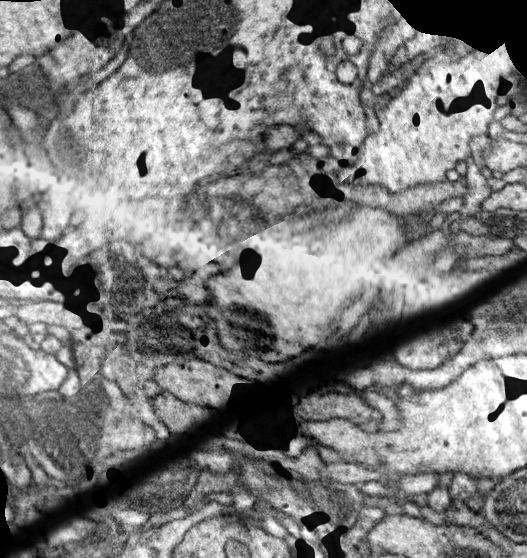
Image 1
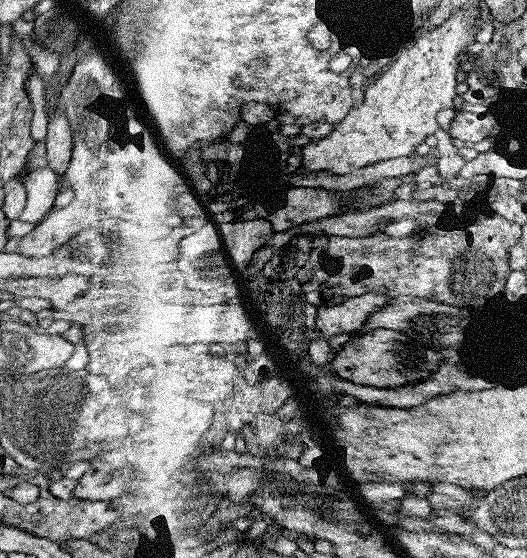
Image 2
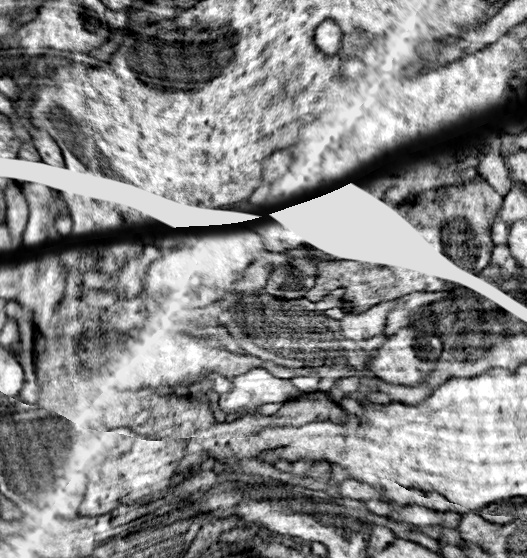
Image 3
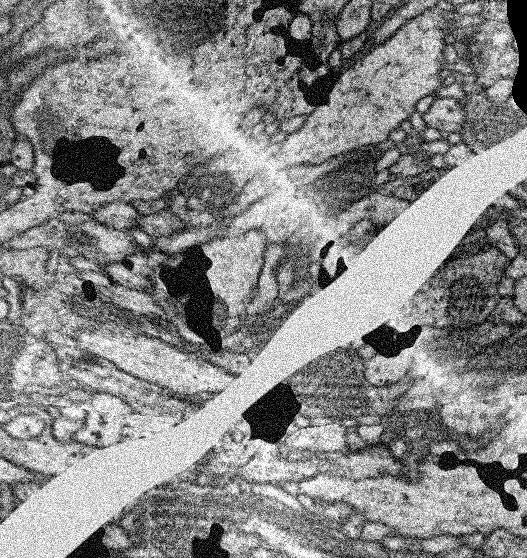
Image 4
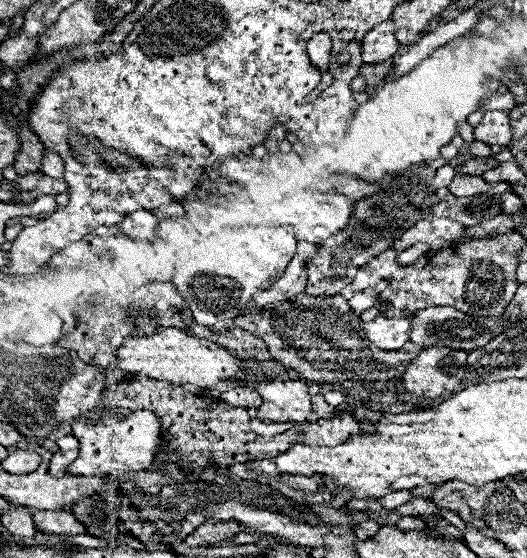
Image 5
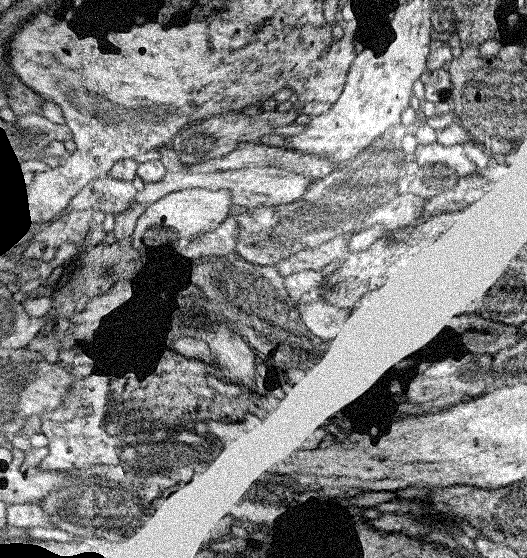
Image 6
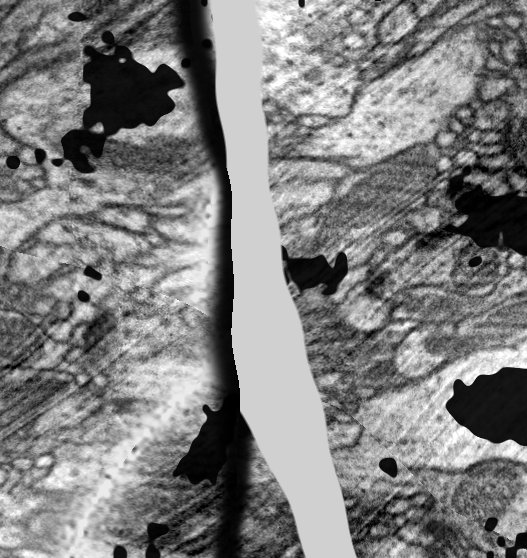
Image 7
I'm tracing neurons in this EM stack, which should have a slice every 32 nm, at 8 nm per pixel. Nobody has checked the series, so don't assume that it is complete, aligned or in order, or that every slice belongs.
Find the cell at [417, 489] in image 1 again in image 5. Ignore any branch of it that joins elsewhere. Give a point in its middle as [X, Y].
[389, 502]

